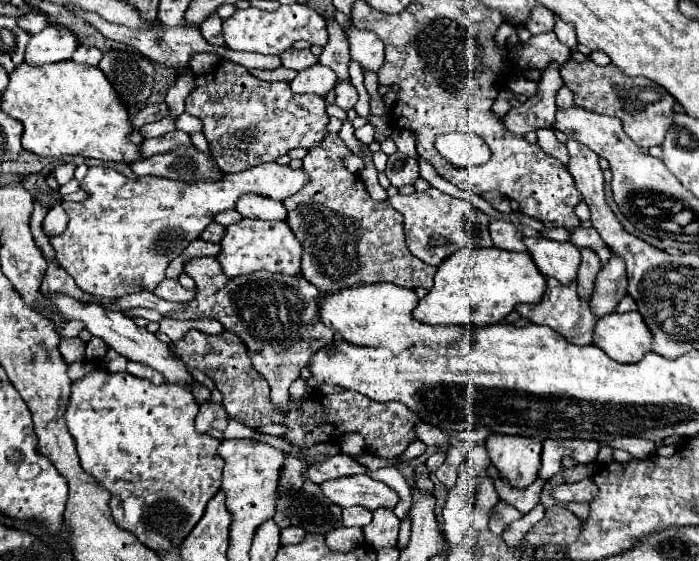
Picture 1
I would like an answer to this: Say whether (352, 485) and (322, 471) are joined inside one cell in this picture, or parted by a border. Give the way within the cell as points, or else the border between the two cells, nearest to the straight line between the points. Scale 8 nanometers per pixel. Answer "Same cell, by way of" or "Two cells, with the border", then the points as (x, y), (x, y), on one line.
Two cells, with the border (321, 485), (323, 482), (328, 482), (329, 480), (336, 480), (347, 476), (363, 474), (368, 475)

